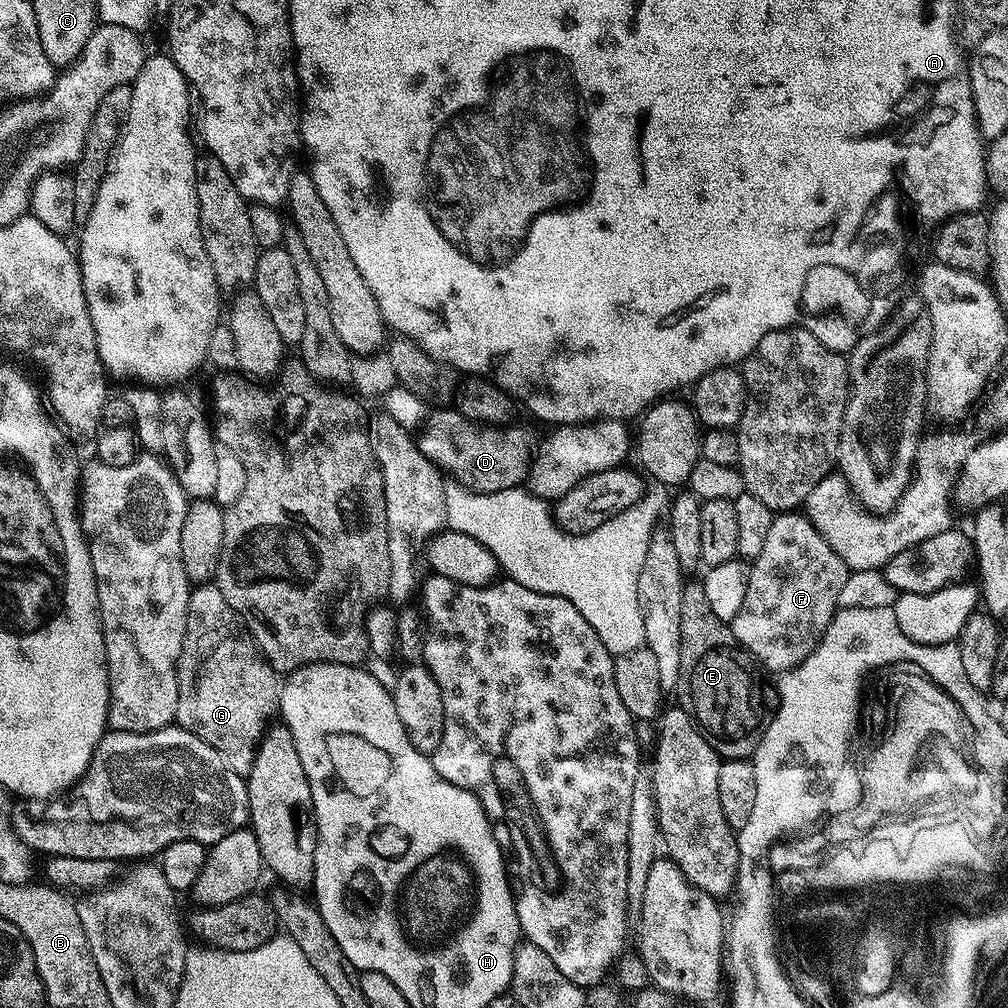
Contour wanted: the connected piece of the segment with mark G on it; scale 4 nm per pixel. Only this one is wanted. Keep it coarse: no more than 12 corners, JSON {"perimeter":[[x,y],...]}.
{"perimeter":[[215,583],[189,591],[175,723],[247,777],[281,681]]}

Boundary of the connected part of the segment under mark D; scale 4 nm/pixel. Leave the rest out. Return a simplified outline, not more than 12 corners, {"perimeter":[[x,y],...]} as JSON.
{"perimeter":[[429,411],[422,454],[471,492],[521,487],[526,429]]}

